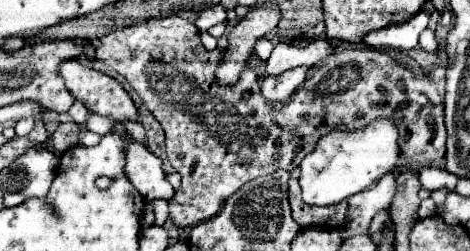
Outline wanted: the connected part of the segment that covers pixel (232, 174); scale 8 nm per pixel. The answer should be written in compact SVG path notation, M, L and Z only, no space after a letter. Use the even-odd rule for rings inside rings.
M180 16L152 18L148 22L106 34L96 44L96 58L108 62L132 84L166 132L168 160L182 176L180 188L170 198L170 218L176 226L194 226L214 218L224 200L240 190L248 180L266 176L280 168L292 172L300 166L304 156L314 150L318 138L334 128L354 130L366 126L374 118L394 118L400 132L402 156L408 158L406 166L422 168L444 158L446 154L444 110L434 82L430 76L416 78L410 70L376 48L350 48L344 52L334 52L328 58L328 64L316 64L312 74L306 76L306 82L302 82L302 86L298 86L282 104L270 104L260 94L260 76L250 62L246 62L234 86L220 84L216 80L216 68L222 64L224 50L216 48L208 52L200 44L198 28Z

